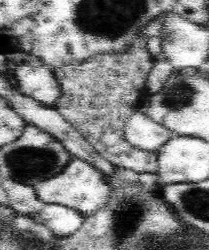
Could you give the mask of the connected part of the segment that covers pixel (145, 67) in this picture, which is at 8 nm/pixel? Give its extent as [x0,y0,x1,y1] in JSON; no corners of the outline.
[53,34,158,175]

